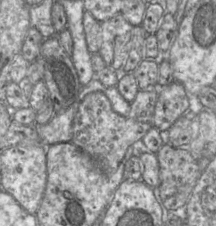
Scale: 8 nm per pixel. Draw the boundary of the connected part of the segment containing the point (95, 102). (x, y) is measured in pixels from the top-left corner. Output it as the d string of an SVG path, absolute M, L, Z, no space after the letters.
M160 87L139 90L134 101L131 102L128 116L117 114L104 93L96 91L88 94L75 114L71 142L87 153L105 173L115 172L127 149L142 140L154 127L154 111Z

